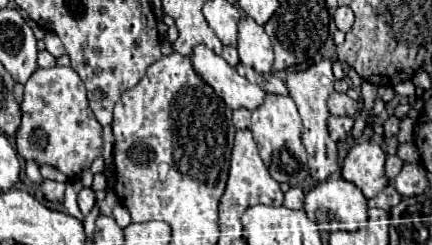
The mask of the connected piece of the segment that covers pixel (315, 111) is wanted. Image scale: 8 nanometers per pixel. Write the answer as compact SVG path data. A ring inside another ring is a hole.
M319 59L301 73L287 75L287 89L291 99L297 103L299 115L303 119L303 145L309 153L309 171L315 181L325 181L337 169L337 145L327 133L327 97L333 93L333 71L329 59Z

